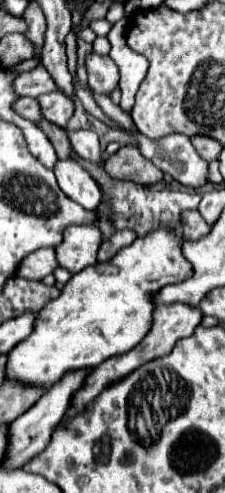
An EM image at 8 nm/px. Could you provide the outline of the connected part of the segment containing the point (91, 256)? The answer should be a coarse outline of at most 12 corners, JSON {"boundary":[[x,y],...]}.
{"boundary":[[70,226],[56,258],[70,274],[98,262],[102,232]]}

